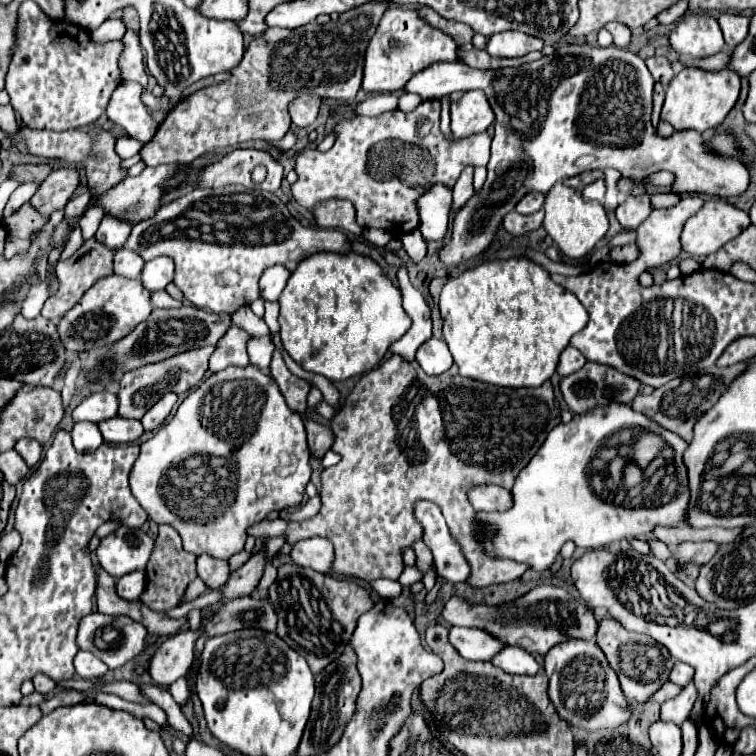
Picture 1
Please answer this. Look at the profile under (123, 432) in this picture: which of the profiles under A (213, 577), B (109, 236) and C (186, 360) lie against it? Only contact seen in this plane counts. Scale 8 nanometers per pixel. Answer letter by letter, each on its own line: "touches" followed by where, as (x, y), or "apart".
A: apart
B: apart
C: touches (128, 417)

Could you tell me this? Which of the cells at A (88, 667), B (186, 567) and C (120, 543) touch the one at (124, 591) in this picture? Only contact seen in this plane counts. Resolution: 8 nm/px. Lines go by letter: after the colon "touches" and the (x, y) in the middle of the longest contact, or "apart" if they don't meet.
A: apart
B: touches (145, 585)
C: touches (130, 572)

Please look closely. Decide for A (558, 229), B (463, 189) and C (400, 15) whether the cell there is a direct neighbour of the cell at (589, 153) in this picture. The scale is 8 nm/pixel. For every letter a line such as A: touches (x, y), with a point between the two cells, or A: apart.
A: touches (554, 185)
B: touches (463, 205)
C: touches (427, 67)

